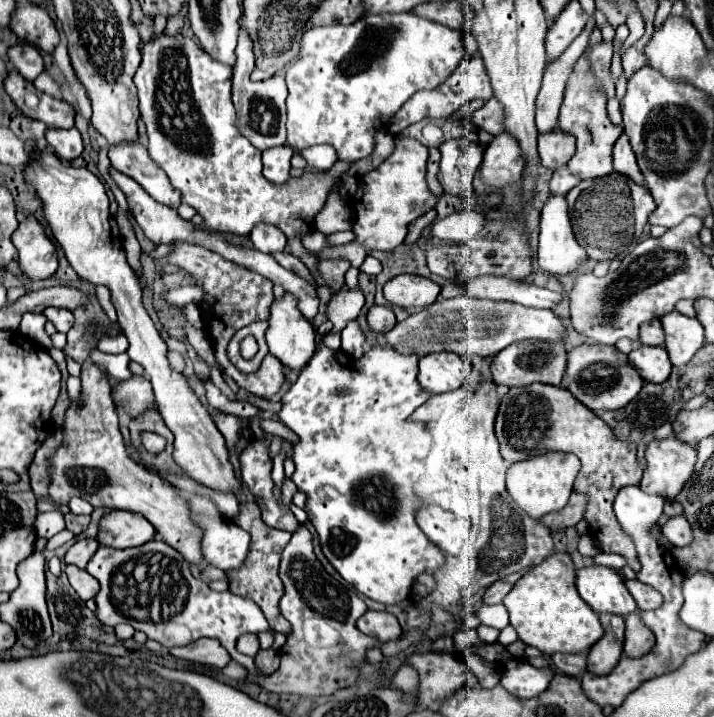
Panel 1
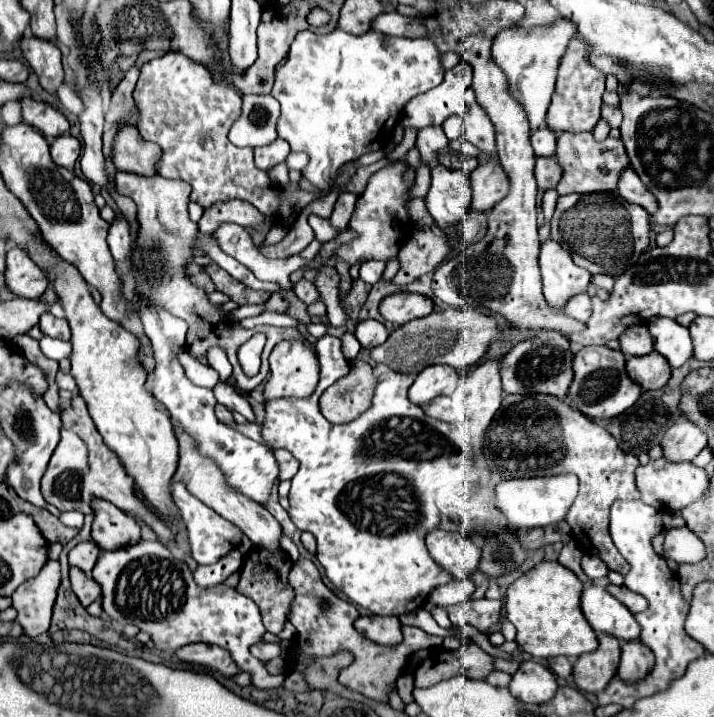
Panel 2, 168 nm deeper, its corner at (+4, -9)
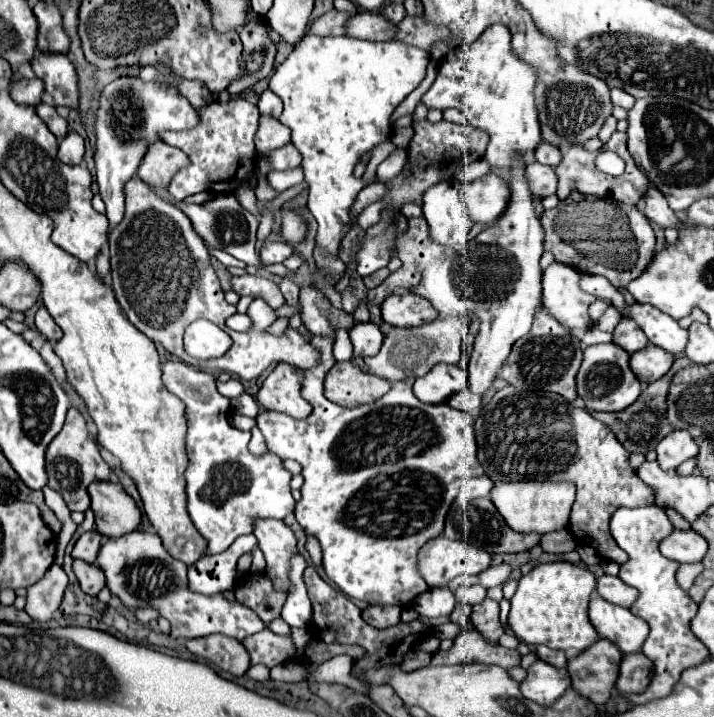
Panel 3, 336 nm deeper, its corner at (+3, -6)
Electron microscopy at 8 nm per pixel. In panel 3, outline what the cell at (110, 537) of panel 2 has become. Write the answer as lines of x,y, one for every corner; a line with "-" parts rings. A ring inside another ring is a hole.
92,483
88,495
96,515
96,531
100,531
100,535
116,539
118,535
138,529
140,509
118,483

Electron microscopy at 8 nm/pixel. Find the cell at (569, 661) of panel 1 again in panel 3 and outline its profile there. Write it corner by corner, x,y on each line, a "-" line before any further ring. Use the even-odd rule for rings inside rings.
538,645
538,647
536,647
536,655
538,655
542,661
546,661
546,663
550,663
550,665
554,665
554,667
560,667
560,669
566,667
564,651
554,651
554,649
550,649
550,647

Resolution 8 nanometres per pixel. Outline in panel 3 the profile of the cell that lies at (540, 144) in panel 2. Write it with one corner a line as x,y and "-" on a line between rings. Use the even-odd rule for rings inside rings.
542,141
542,143
536,147
536,151
534,151
534,159
536,159
538,163
542,163
542,165
556,167
556,165
560,163
562,155
560,155
560,149
558,149
558,147
552,147
552,143
544,143
544,141

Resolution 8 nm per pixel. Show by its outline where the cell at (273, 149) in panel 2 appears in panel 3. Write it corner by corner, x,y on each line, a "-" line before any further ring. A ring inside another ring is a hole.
260,117
260,127
256,131
254,141
256,141
256,151
266,157
278,147
284,147
290,143
290,131
278,119

